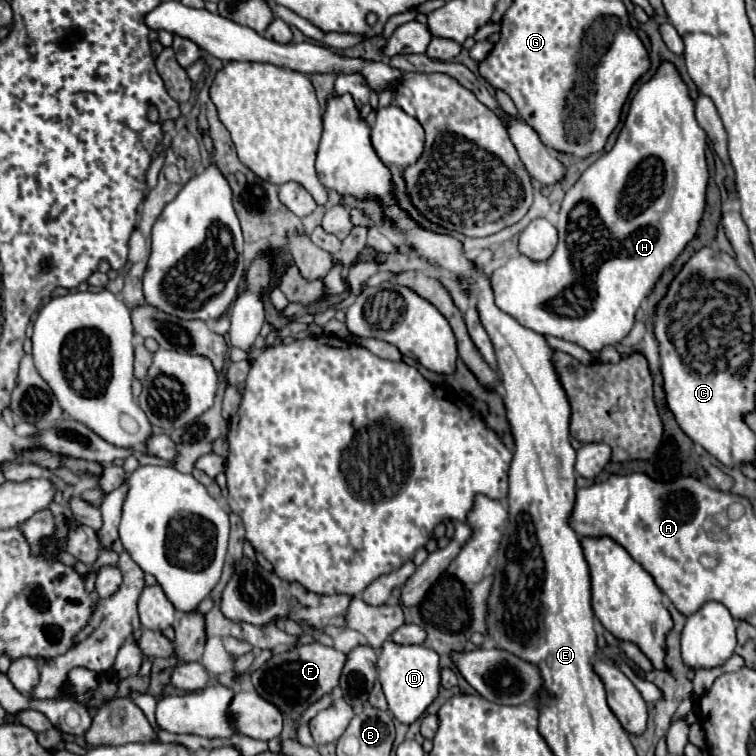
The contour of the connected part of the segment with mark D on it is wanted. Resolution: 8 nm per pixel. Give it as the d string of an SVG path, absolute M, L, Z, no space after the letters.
M386 640L378 656L378 680L388 702L388 710L402 724L412 724L436 700L440 688L438 654L426 646L402 646Z

